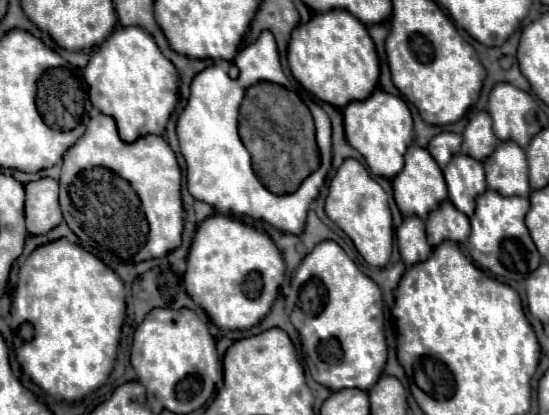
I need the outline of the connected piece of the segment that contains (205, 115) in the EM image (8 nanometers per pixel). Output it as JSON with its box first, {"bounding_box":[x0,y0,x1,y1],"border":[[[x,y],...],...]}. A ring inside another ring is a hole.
{"bounding_box":[177,31,327,235],"border":[[[263,31],[259,39],[253,45],[239,51],[233,61],[217,61],[215,65],[195,75],[191,83],[191,97],[177,121],[177,137],[179,137],[181,153],[187,163],[187,187],[195,199],[209,203],[223,215],[225,213],[249,215],[253,219],[261,219],[273,225],[283,233],[301,235],[305,229],[309,205],[319,195],[319,187],[323,185],[327,175],[321,177],[321,169],[317,169],[291,195],[273,195],[259,183],[259,179],[251,169],[249,151],[239,139],[237,121],[239,121],[241,99],[247,87],[257,85],[261,81],[287,85],[287,77],[281,71],[277,45],[271,31]],[[231,65],[239,69],[237,79],[229,77]]]}

